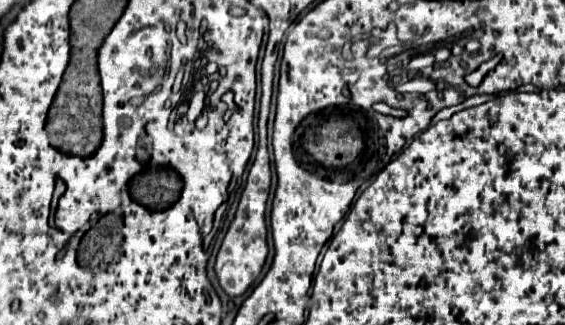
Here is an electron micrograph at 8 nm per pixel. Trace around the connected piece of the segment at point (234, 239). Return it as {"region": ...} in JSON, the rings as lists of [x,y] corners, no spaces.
{"region":[[[267,50],[267,56],[264,57],[261,70],[261,110],[257,126],[259,126],[259,146],[257,146],[257,156],[255,164],[249,172],[247,186],[243,190],[237,214],[225,234],[225,240],[221,244],[221,250],[217,254],[217,264],[215,272],[219,278],[221,288],[229,296],[241,296],[261,274],[263,264],[267,260],[267,226],[265,226],[265,206],[269,198],[269,188],[271,188],[271,166],[269,166],[269,154],[267,154],[267,122],[270,113],[270,104],[272,97],[272,86],[277,57],[273,56],[273,50]]]}

